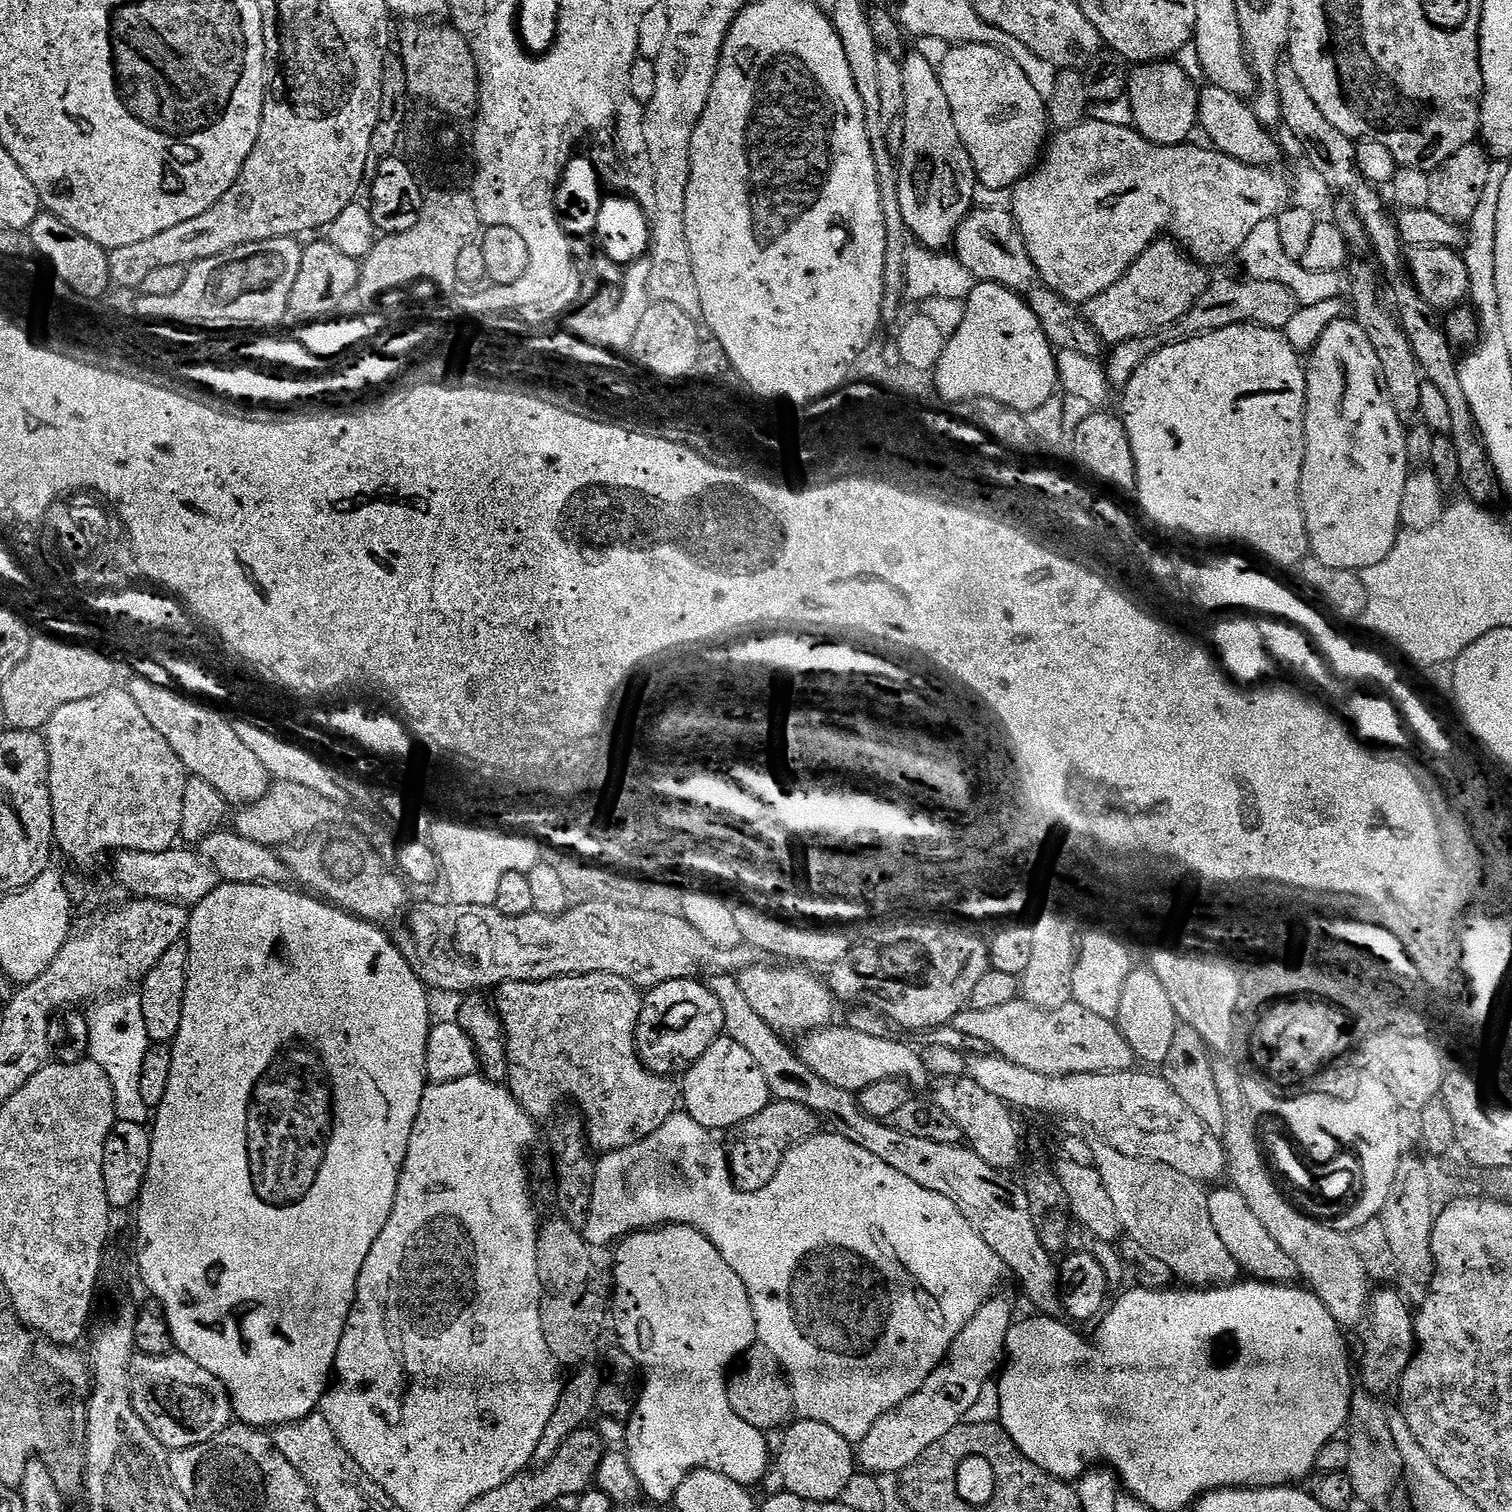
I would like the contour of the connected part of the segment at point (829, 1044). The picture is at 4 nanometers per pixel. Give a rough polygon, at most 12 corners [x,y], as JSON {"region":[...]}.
{"region":[[856,1028],[813,1030],[799,1058],[855,1094],[883,1080],[930,1084],[923,1055]]}

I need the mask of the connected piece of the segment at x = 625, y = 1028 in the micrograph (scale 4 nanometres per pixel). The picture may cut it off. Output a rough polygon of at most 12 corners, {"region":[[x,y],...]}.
{"region":[[614,974],[494,992],[508,1091],[569,1096],[597,1153],[642,1142],[678,1088],[636,1047],[642,992]]}

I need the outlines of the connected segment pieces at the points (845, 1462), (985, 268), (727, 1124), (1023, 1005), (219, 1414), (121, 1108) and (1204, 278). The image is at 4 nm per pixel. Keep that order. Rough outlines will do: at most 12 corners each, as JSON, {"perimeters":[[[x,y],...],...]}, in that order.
{"perimeters":[[[826,1422],[783,1429],[783,1491],[839,1500],[858,1471],[853,1441]],[[979,208],[954,255],[978,282],[1027,294],[1037,283],[1016,217]],[[715,1040],[687,1069],[683,1107],[705,1130],[770,1103],[749,1051]],[[1069,1002],[965,1007],[954,1021],[1034,1074],[1126,1072],[1119,1027]],[[179,1354],[137,1355],[138,1418],[175,1450],[233,1423],[232,1397]],[[140,997],[87,1013],[87,1055],[114,1086],[117,1117],[147,1125],[138,1078],[150,1041]],[[1155,240],[1083,305],[1105,345],[1163,333],[1209,269]]]}

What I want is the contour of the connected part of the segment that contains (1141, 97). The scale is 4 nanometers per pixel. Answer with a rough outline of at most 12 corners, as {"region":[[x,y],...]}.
{"region":[[1176,62],[1131,69],[1131,123],[1156,144],[1197,127],[1198,88]]}

